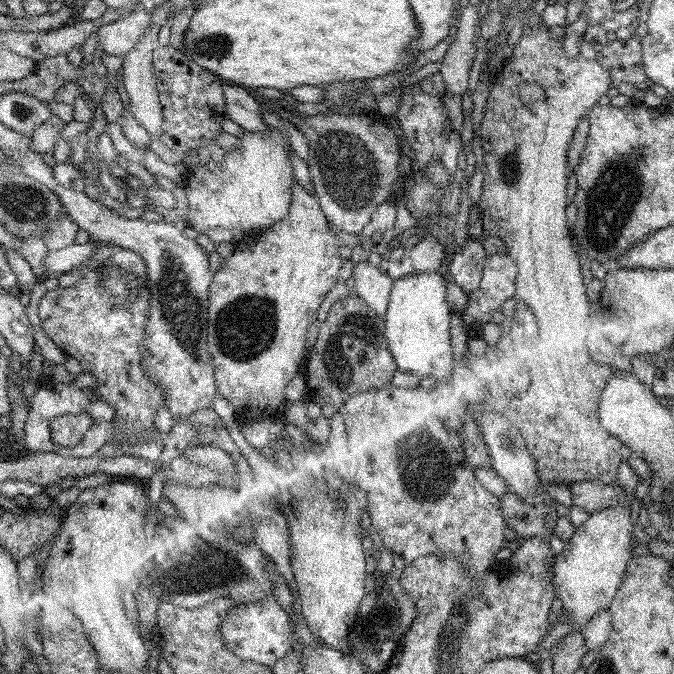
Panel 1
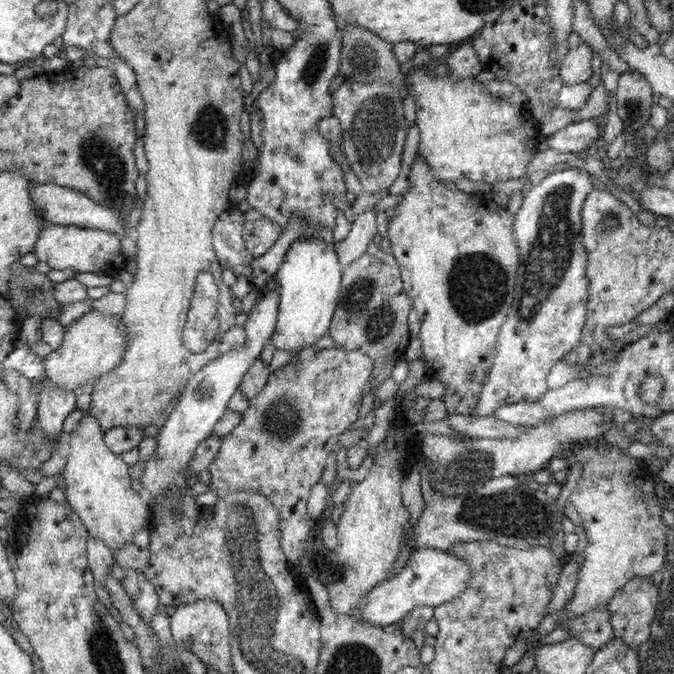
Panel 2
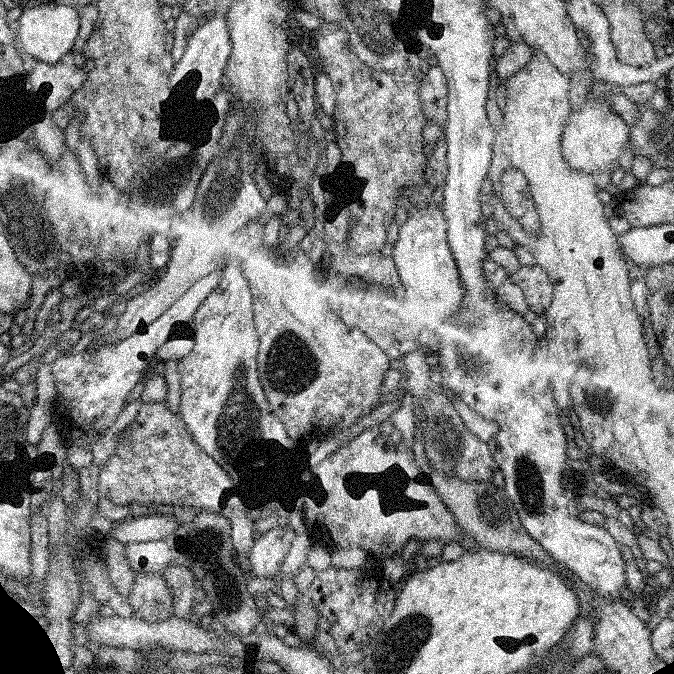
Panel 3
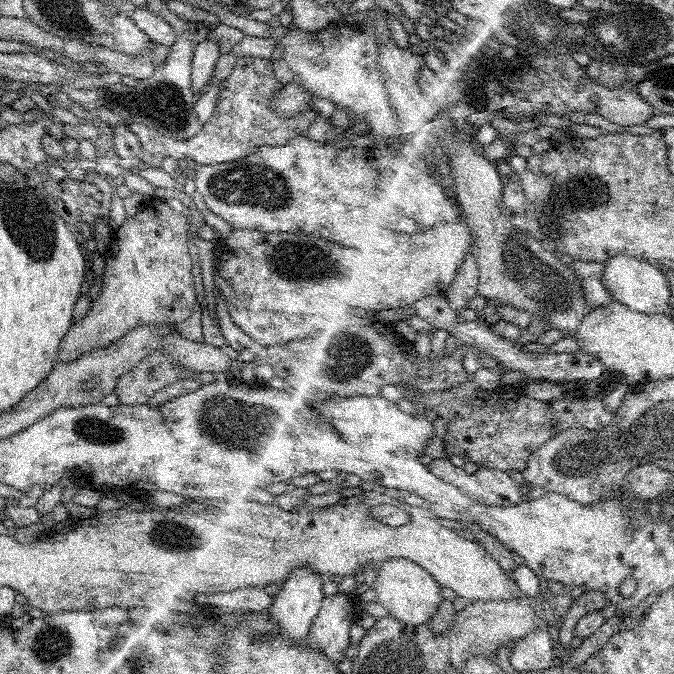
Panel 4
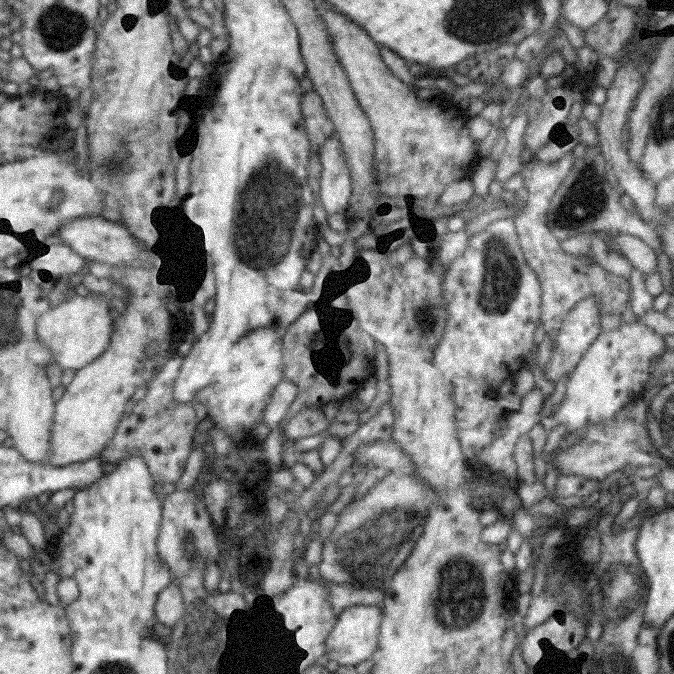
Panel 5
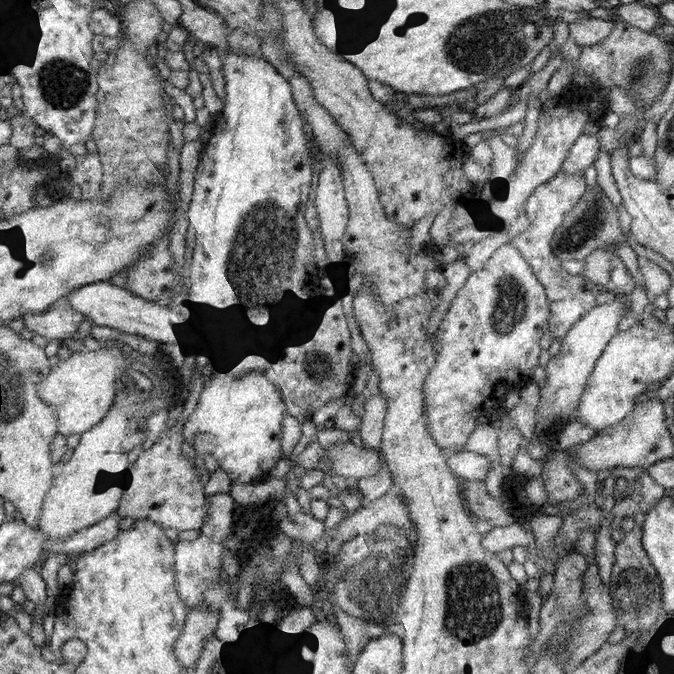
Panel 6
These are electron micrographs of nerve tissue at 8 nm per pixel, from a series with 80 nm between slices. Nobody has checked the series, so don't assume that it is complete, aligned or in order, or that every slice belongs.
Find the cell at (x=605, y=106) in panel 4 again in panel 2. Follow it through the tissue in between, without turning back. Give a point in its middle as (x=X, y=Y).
(x=597, y=625)

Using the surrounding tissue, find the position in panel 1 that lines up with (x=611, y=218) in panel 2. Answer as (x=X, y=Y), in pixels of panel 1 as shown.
(x=111, y=273)

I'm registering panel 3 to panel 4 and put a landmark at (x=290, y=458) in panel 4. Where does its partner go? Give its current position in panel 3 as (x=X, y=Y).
(x=493, y=304)

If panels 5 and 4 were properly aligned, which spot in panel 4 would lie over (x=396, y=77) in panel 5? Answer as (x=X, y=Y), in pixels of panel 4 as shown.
(x=94, y=300)

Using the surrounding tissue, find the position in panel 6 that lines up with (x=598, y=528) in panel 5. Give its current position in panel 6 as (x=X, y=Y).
(x=602, y=529)

